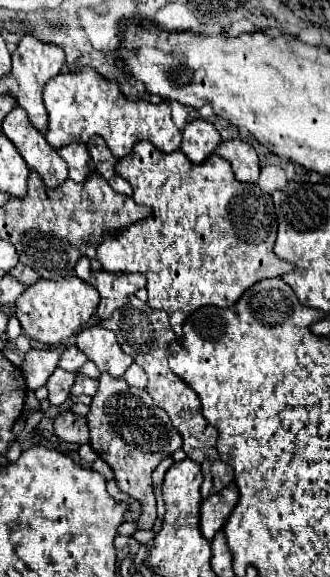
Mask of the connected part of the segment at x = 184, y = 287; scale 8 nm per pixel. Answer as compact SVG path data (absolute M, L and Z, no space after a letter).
M139 141L127 157L117 161L117 173L131 183L135 203L151 207L153 213L115 237L109 235L97 249L97 261L109 273L121 271L145 275L149 291L147 305L151 309L167 311L171 329L177 337L183 337L183 321L199 307L231 307L253 283L267 277L283 277L293 271L293 265L281 261L273 253L277 217L271 195L261 191L257 185L239 183L233 177L229 161L211 155L205 163L191 165L181 151L163 153L149 141Z

